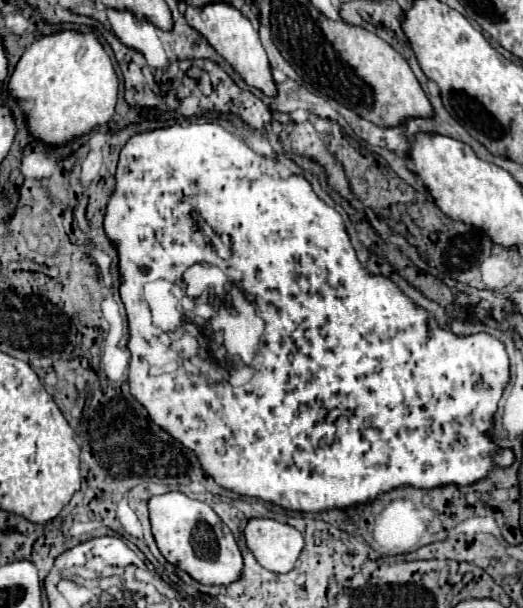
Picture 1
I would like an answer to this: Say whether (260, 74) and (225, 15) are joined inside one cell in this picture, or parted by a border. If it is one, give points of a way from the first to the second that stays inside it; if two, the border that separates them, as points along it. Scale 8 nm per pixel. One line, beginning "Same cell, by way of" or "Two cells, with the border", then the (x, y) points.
Same cell, by way of (240, 41)

